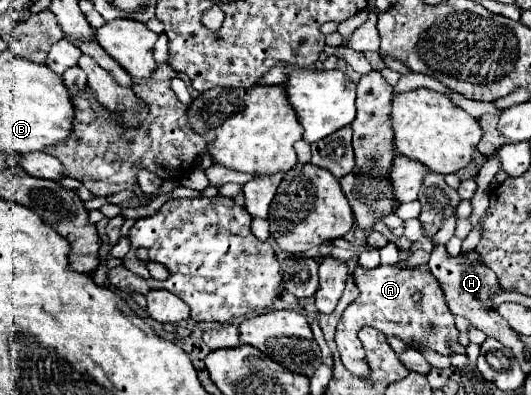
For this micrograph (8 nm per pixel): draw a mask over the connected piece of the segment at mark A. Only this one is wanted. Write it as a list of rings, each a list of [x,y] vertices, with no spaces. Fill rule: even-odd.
[[[357,265],[353,277],[359,287],[359,297],[347,307],[335,331],[335,343],[341,353],[341,361],[353,375],[357,377],[371,375],[371,367],[369,363],[363,361],[363,347],[357,337],[361,327],[375,327],[387,337],[401,339],[411,349],[419,349],[419,351],[433,349],[441,355],[455,355],[451,351],[451,343],[459,343],[455,317],[449,311],[445,303],[445,295],[427,265],[419,265],[419,267],[379,265],[373,269],[365,269]],[[415,293],[421,293],[421,301],[413,299]]]

